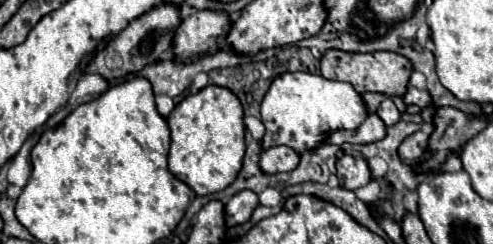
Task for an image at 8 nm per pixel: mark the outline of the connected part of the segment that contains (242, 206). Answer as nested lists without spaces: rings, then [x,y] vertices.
[[[241,191],[231,197],[231,201],[225,205],[225,221],[229,227],[241,225],[251,219],[251,213],[259,205],[259,197],[253,191]]]

